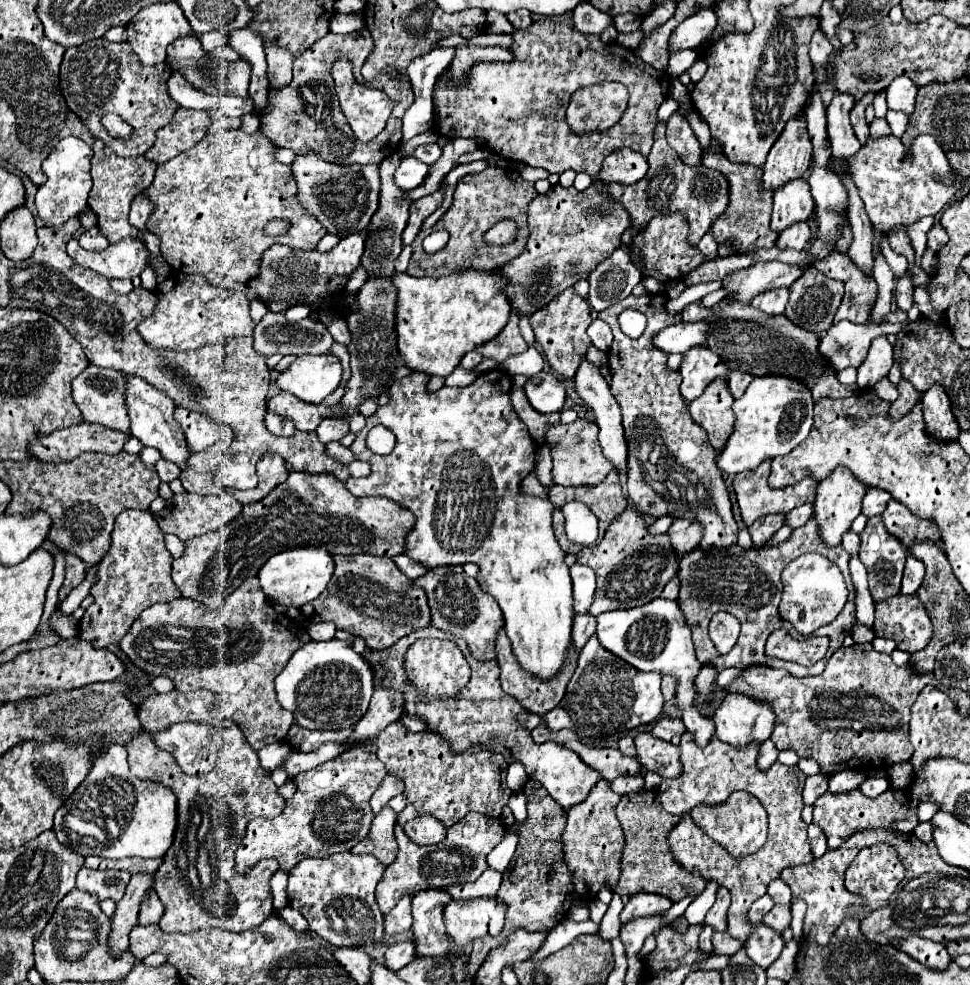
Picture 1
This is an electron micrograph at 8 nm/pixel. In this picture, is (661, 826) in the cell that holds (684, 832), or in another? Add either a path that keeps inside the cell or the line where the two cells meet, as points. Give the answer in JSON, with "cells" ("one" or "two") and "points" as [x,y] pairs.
{"cells":"two","points":[[656,791],[663,809],[671,815],[681,816],[681,820],[671,831],[668,838],[673,857],[681,865],[684,865],[685,869],[695,871]]}

